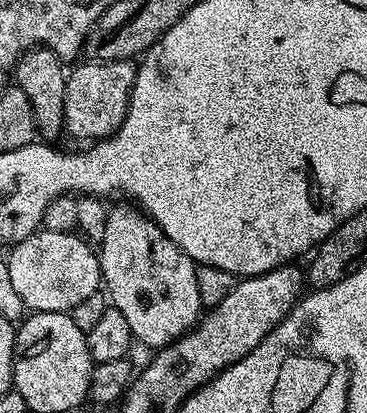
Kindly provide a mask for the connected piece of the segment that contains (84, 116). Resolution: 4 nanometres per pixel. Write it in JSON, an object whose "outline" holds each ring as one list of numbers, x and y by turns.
{"outline":[[82,61,82,66,68,71,65,80,65,99,63,112,65,113,64,133,73,138,93,138,89,140,104,140,109,138,123,124,129,107,129,97,133,91,137,76,136,65,132,61,123,62,90,62]]}

